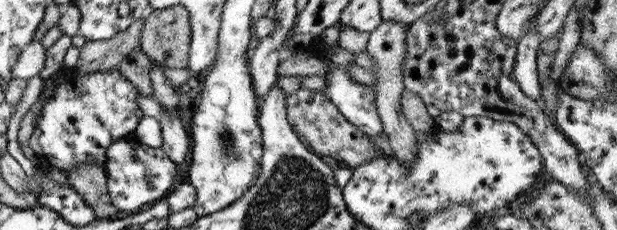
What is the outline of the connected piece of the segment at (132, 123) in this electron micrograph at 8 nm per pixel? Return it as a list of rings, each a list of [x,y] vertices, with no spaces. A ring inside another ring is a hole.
[[[117,67],[75,75],[75,86],[71,82],[71,68],[67,69],[67,82],[55,85],[51,97],[39,107],[35,127],[27,144],[36,156],[43,156],[53,169],[67,172],[78,164],[97,164],[104,168],[105,150],[111,144],[132,135],[137,122],[143,117],[137,105],[137,89]]]

